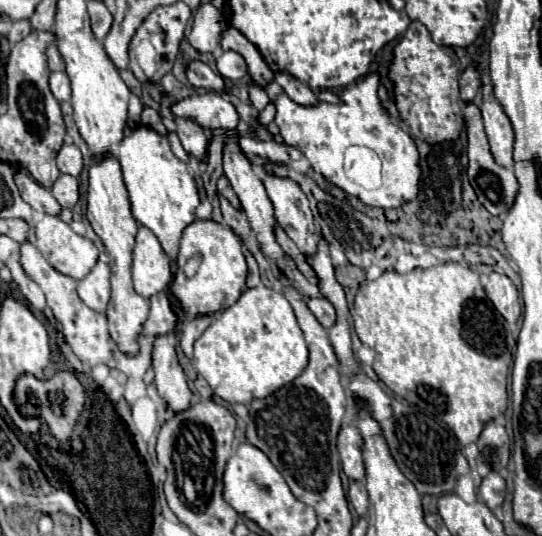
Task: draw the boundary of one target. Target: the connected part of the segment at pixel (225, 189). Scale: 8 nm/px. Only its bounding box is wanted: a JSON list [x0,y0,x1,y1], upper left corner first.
[218,176,242,210]

